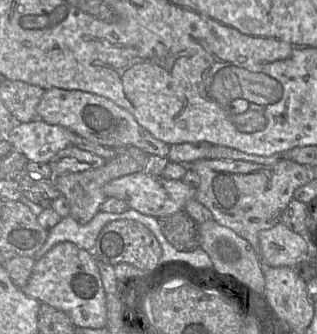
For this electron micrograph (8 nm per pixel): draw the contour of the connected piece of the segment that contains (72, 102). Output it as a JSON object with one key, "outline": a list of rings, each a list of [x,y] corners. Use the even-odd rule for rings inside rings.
{"outline":[[[46,89],[37,106],[37,117],[51,125],[63,126],[76,135],[114,149],[134,146],[148,155],[167,158],[170,145],[156,139],[125,108],[107,97],[81,90]]]}

